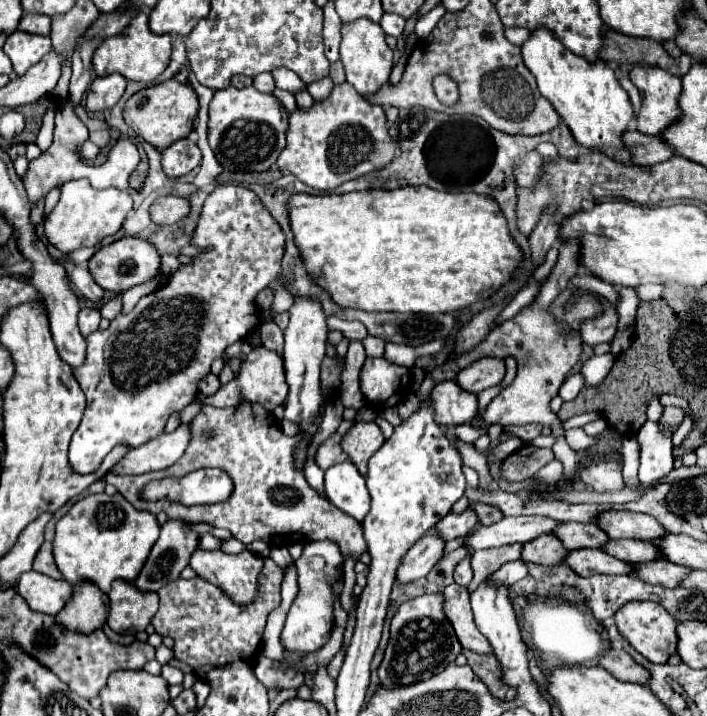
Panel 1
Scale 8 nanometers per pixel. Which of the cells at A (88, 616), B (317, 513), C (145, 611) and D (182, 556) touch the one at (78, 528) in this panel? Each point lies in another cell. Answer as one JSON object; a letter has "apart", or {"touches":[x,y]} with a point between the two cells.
{"A":{"touches":[92,583]},"B":{"touches":[133,505]},"C":{"touches":[117,579]},"D":{"touches":[149,553]}}

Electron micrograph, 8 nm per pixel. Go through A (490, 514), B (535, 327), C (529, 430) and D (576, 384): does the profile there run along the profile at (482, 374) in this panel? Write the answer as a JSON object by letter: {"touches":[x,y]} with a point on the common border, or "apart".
{"A":"apart","B":{"touches":[483,357]},"C":"apart","D":"apart"}

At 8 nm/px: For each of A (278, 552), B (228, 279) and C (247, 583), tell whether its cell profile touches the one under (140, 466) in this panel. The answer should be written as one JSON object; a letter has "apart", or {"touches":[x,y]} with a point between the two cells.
{"A":"apart","B":{"touches":[146,441]},"C":"apart"}

